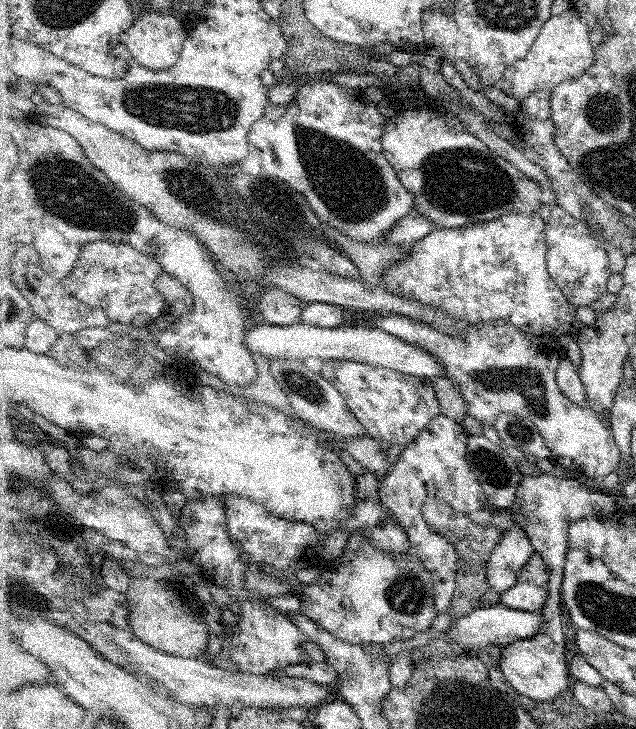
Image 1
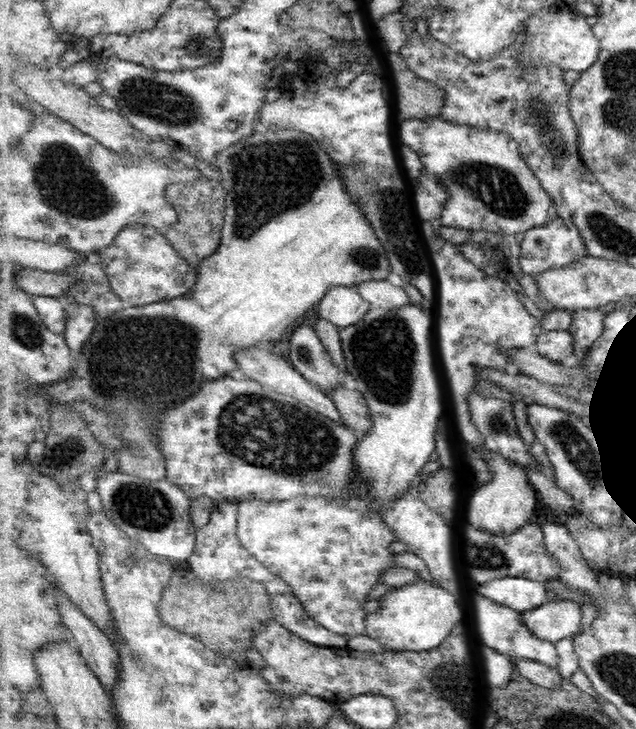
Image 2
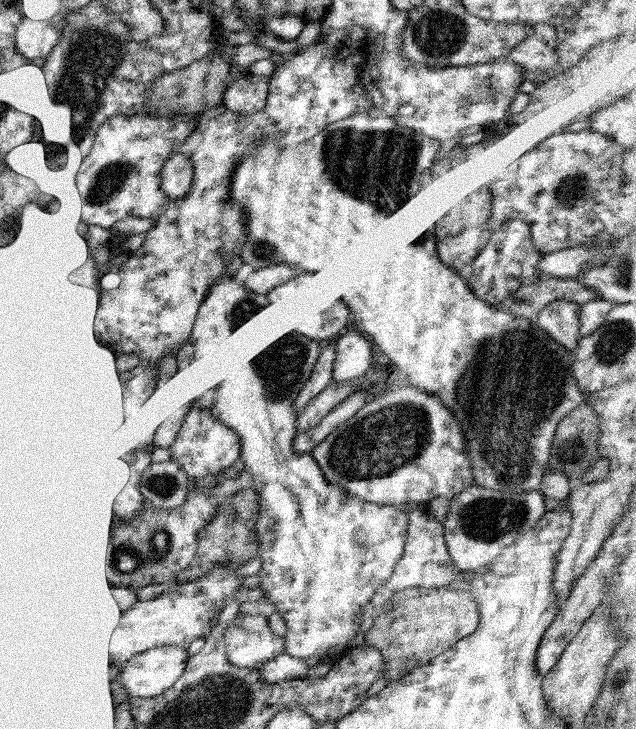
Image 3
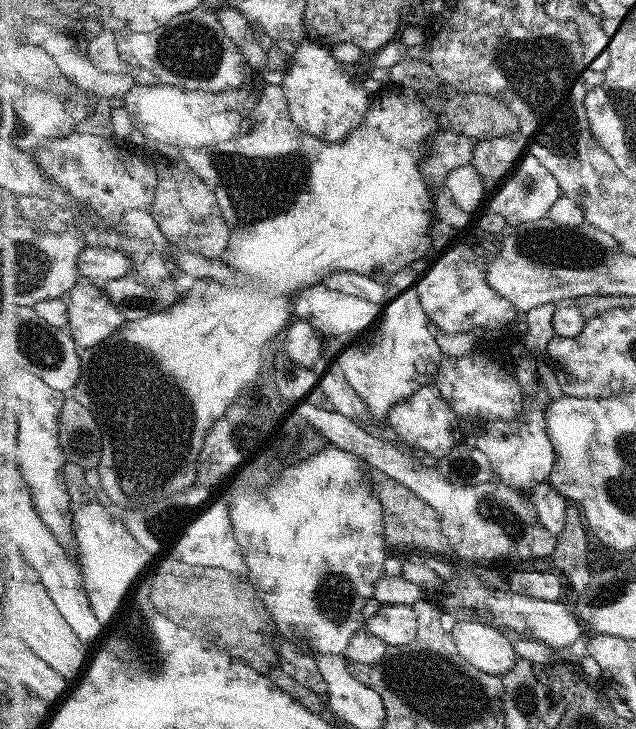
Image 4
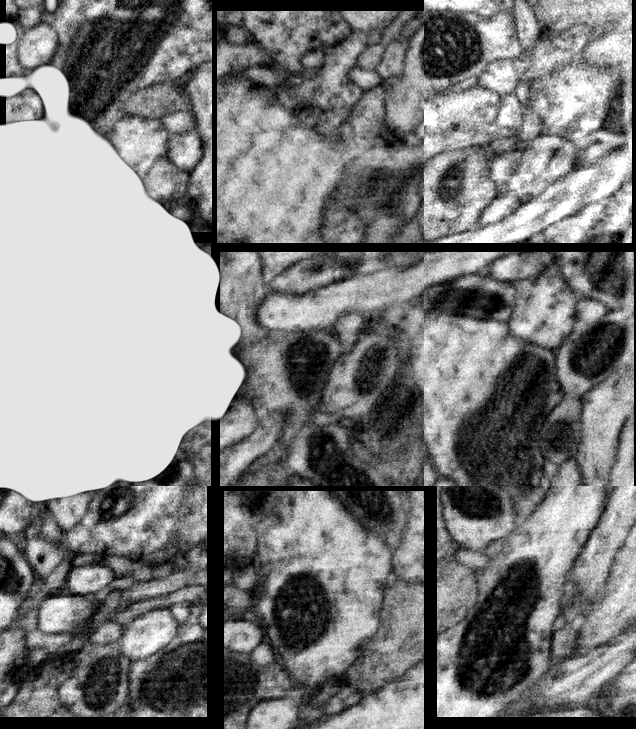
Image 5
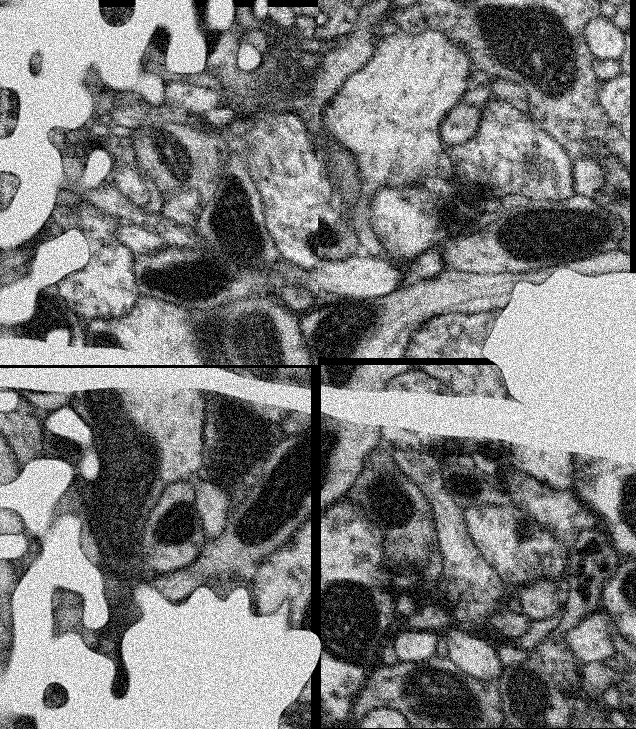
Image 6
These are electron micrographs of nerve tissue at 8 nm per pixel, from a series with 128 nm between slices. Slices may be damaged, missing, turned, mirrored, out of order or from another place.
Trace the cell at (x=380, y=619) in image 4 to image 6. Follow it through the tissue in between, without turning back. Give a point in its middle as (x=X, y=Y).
(x=418, y=645)

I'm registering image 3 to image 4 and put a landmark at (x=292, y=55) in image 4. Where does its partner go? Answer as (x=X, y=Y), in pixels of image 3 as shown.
(x=342, y=37)

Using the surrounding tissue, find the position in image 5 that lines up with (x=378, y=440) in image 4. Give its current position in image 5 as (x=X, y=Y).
(x=258, y=453)

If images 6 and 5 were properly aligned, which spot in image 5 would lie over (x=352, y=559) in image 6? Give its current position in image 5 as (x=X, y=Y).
(x=296, y=553)

